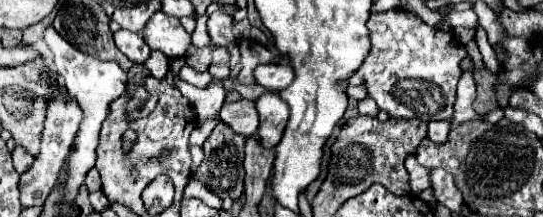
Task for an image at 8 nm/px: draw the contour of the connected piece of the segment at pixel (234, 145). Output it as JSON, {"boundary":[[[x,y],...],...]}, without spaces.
{"boundary":[[[217,123],[217,127],[211,131],[207,141],[203,143],[203,151],[205,151],[203,161],[209,161],[209,171],[203,165],[197,169],[193,179],[207,185],[221,199],[225,199],[225,197],[229,197],[233,201],[239,199],[243,195],[243,155],[245,155],[243,145],[245,145],[245,139],[239,133],[235,133],[225,123]]]}

